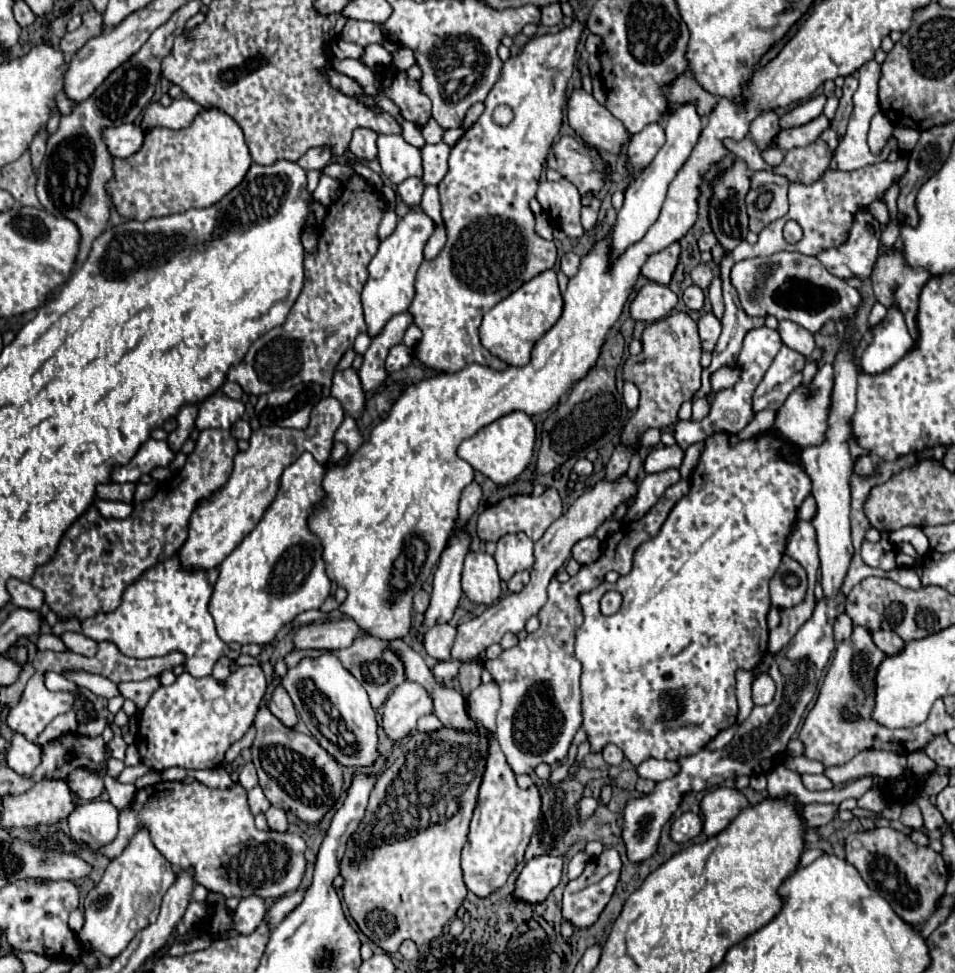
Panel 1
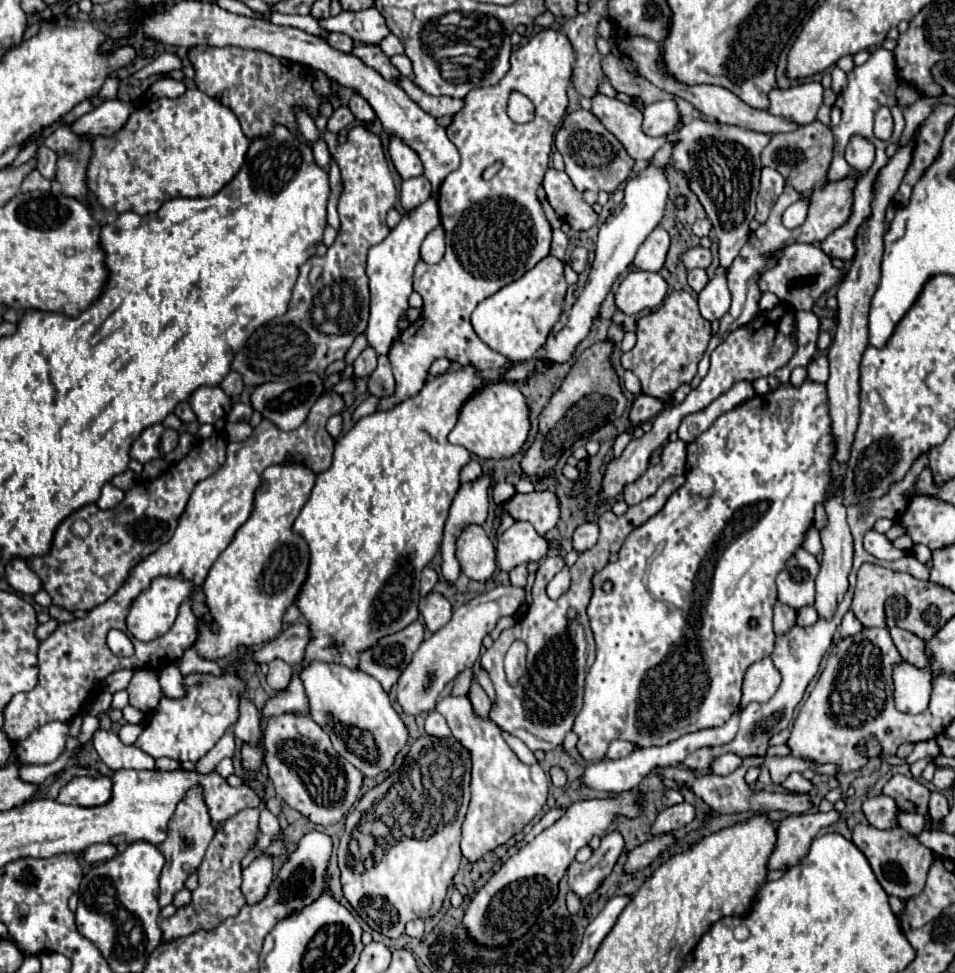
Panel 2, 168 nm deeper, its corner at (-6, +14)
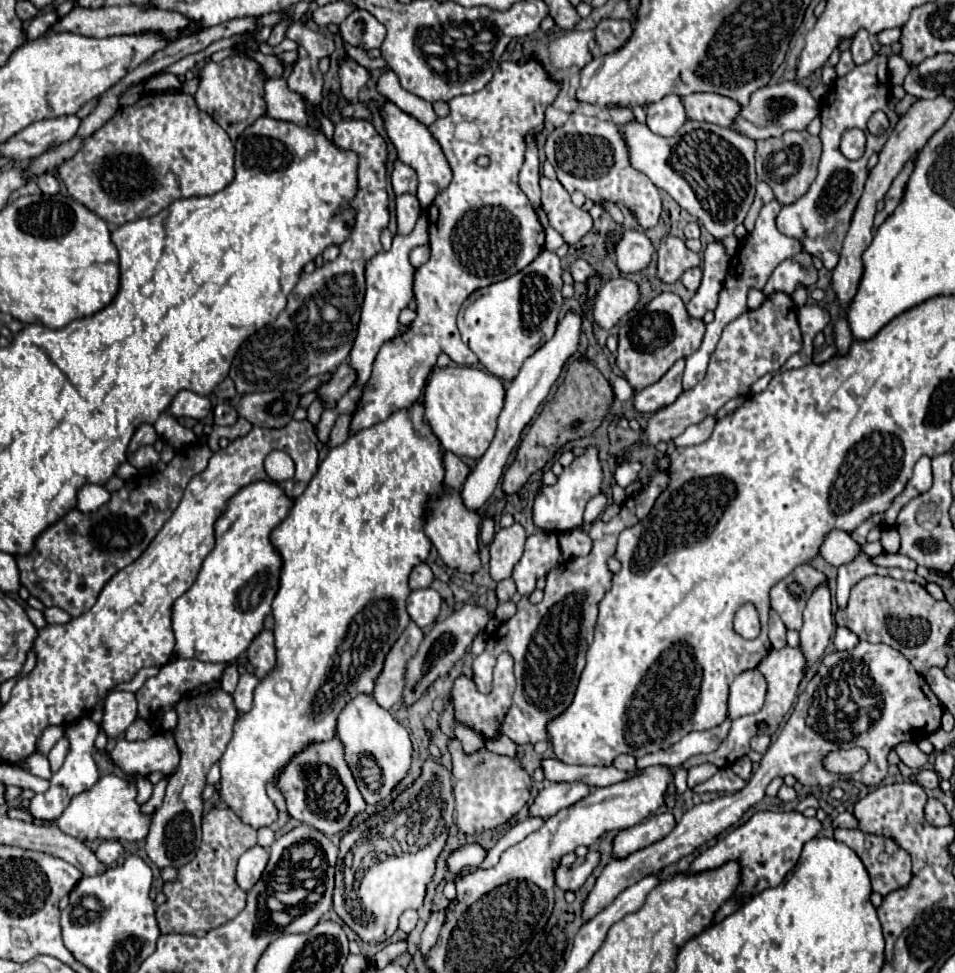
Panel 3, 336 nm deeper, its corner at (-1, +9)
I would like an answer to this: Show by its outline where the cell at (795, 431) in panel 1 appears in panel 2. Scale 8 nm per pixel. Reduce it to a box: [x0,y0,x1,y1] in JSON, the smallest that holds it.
[807,355,829,383]

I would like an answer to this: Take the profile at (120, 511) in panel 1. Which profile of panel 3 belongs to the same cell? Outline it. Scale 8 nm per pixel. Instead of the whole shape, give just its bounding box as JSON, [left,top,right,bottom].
[76,484,110,514]

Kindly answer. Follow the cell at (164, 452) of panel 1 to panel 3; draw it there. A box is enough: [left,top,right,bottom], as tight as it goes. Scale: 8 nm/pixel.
[128,424,156,454]

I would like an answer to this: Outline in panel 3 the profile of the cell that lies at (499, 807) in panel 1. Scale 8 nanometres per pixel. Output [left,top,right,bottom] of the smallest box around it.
[448,736,532,836]

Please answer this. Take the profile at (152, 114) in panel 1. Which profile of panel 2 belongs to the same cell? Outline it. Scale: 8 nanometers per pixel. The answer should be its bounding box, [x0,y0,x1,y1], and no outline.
[149,77,185,99]

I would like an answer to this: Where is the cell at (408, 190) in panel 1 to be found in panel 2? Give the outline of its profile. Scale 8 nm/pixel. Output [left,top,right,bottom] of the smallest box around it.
[401,175,431,211]

